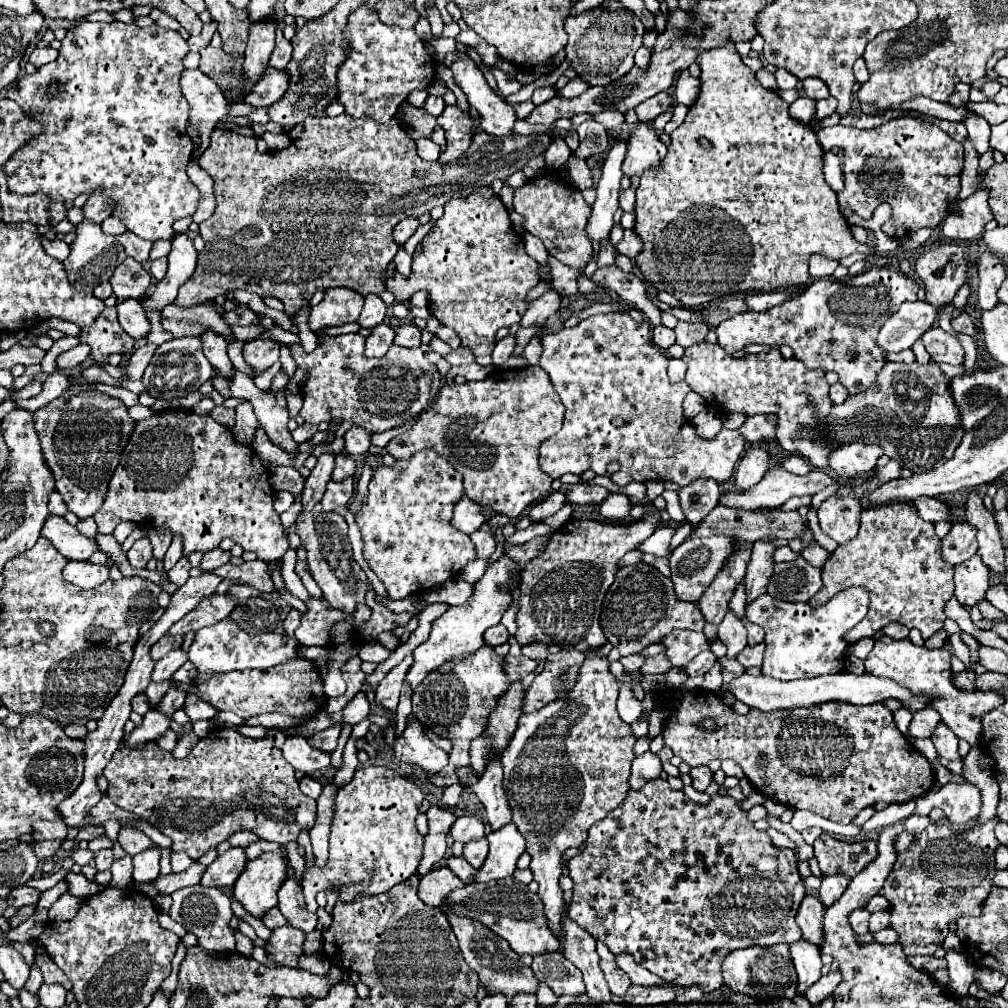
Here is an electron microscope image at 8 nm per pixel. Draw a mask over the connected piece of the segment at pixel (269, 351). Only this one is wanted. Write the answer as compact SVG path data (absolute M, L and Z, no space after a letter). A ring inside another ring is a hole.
M270 338L250 340L244 344L244 360L254 374L262 374L278 360L278 350L280 346Z

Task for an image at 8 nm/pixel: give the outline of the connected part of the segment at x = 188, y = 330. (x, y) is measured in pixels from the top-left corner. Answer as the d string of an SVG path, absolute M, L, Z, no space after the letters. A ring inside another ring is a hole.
M168 304L162 310L162 326L164 330L172 332L174 336L200 336L206 328L216 330L226 340L232 340L232 332L222 316L214 310L212 304L204 306L176 306Z

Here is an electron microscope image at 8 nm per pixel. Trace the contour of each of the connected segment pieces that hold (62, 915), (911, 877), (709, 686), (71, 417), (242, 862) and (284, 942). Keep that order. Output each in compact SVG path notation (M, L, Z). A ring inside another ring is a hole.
M66 892L50 906L48 916L50 916L50 920L68 920L68 918L76 916L78 908L80 908L80 900Z
M992 820L984 826L974 826L970 830L956 832L952 836L944 838L934 838L928 834L928 830L920 834L900 834L896 838L896 862L892 872L888 874L880 894L890 900L890 926L898 932L898 942L904 948L906 956L916 956L916 954L926 954L932 956L944 942L948 934L948 924L954 922L960 914L978 914L980 912L980 902L988 896L992 888L992 878L994 878L994 850L1000 844L994 836L994 826L998 820Z
M716 661L712 669L704 675L704 681L701 688L703 690L715 691L722 686L722 671L720 664Z
M64 392L60 398L36 410L34 422L44 458L56 480L56 490L62 494L68 510L80 520L94 516L106 498L110 476L118 466L128 434L134 430L134 420L128 416L126 406L100 392Z
M230 848L226 854L220 854L202 874L202 886L232 886L240 872L246 866L246 856L242 848Z
M292 926L276 928L272 930L266 952L274 962L288 966L288 968L296 968L298 966L296 958L302 954L300 946L302 946L306 936L302 930L292 928Z

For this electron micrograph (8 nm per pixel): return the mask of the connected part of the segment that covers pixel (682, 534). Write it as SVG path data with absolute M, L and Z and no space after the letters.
M684 522L684 524L680 524L678 526L678 530L676 530L676 534L674 534L674 538L672 538L672 548L676 548L676 546L680 546L680 542L684 542L686 538L688 538L688 534L692 532L692 524L690 522Z

